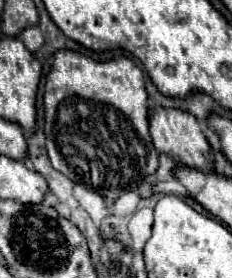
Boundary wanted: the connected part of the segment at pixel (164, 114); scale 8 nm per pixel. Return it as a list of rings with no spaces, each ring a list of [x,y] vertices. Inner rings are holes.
[[[158,106],[158,108],[150,108],[148,120],[150,120],[150,136],[152,136],[152,142],[154,142],[158,152],[172,154],[176,162],[186,164],[190,168],[198,168],[202,172],[214,170],[210,144],[208,144],[204,132],[200,128],[200,122],[190,112],[184,112],[184,110],[178,110],[178,108]]]

